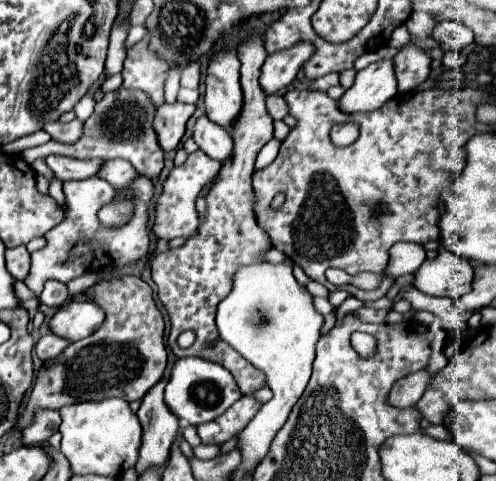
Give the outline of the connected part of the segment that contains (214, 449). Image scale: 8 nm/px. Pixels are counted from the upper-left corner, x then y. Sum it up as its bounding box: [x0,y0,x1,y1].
[193,444,220,460]

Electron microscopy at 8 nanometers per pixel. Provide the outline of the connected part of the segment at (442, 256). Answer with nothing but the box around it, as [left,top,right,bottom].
[414,243,472,300]

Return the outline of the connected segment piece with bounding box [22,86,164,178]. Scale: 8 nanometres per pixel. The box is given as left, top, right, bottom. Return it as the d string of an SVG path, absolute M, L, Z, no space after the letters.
M120 86L114 94L104 94L104 98L96 102L92 116L84 122L84 130L78 142L74 144L48 142L48 144L24 150L22 156L24 160L28 160L28 164L32 164L32 160L36 160L38 156L46 158L50 154L72 156L72 158L102 158L102 160L122 158L122 160L128 160L140 174L144 174L146 178L152 178L164 166L164 152L158 144L158 136L152 126L154 114L156 114L156 106L146 92Z

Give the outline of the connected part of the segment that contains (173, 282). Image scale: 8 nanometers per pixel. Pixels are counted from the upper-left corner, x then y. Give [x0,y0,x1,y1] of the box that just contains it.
[152,36,274,394]

